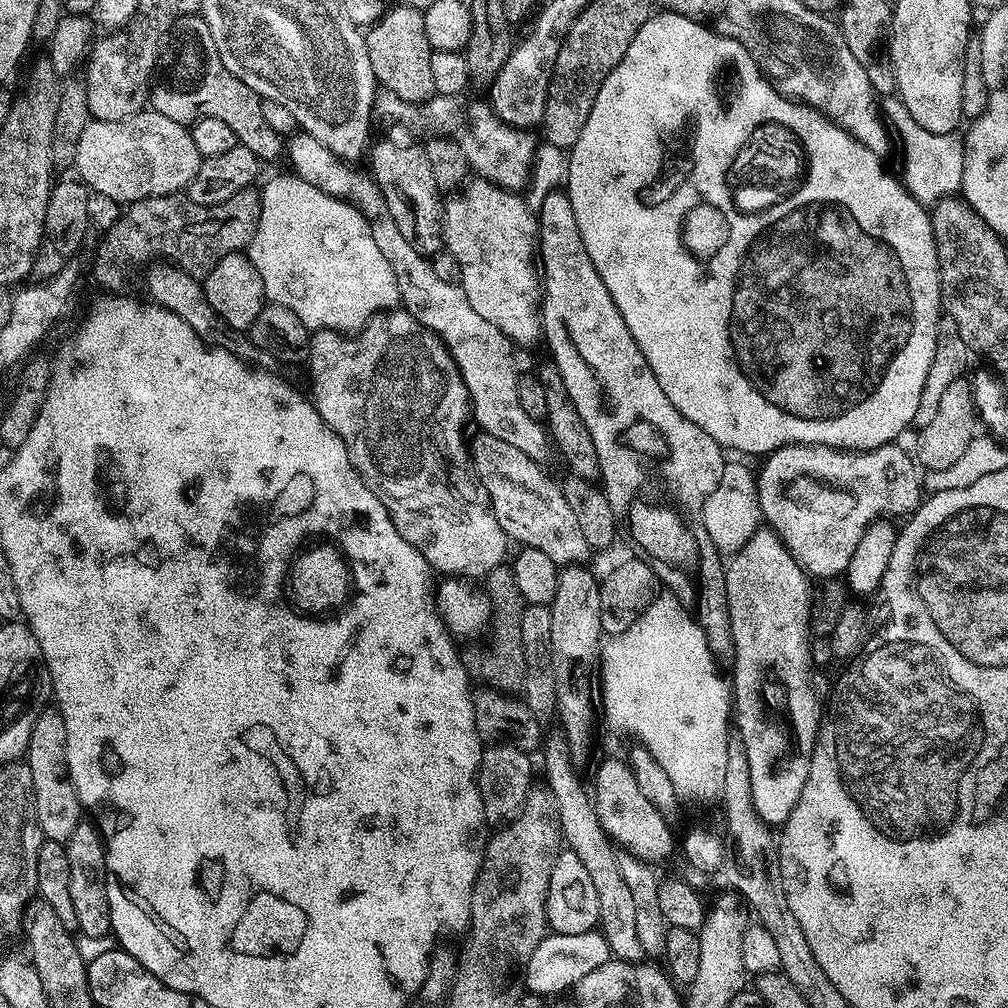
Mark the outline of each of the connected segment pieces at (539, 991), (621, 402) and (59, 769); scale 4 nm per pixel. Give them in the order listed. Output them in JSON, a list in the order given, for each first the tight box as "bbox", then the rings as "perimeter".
[{"bbox":[522,929,612,998],"perimeter":[[[599,929],[584,931],[582,934],[558,935],[549,933],[542,942],[534,948],[534,952],[527,960],[522,973],[523,987],[531,995],[545,998],[561,995],[566,989],[573,989],[582,978],[596,970],[612,958],[609,943]]]},{"bbox":[538,190,734,658],"perimeter":[[[557,190],[539,197],[538,208],[538,268],[542,273],[542,303],[540,305],[540,323],[542,325],[543,343],[548,343],[552,351],[551,363],[556,365],[566,382],[570,402],[578,406],[590,438],[594,438],[598,480],[604,489],[606,498],[614,510],[619,527],[632,539],[636,547],[635,555],[647,562],[654,570],[657,581],[670,590],[680,603],[692,613],[706,634],[708,649],[717,658],[732,656],[734,642],[730,614],[726,602],[724,585],[725,561],[712,544],[710,535],[703,525],[703,504],[722,478],[726,463],[725,449],[706,430],[694,426],[666,398],[654,370],[646,362],[630,326],[622,318],[606,282],[594,270],[590,254],[582,242],[578,230],[578,221],[574,219],[574,206],[570,206],[567,191]]]},{"bbox":[26,708,82,842],"perimeter":[[[41,708],[34,726],[30,730],[30,742],[26,753],[26,763],[30,766],[30,778],[34,782],[34,806],[40,833],[46,840],[67,842],[70,834],[82,823],[82,805],[72,785],[66,762],[66,722],[59,708]]]}]

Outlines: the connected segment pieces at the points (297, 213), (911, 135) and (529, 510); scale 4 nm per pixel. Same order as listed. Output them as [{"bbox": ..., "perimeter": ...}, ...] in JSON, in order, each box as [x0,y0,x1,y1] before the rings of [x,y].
[{"bbox":[246,174,400,334],"perimeter":[[[295,174],[272,176],[263,181],[260,193],[260,217],[258,230],[246,255],[254,270],[262,278],[264,295],[286,310],[294,310],[309,330],[355,334],[372,319],[395,309],[400,304],[398,282],[394,282],[394,270],[374,242],[372,227],[355,203],[339,196],[331,196],[306,182]]]},{"bbox":[889,98,965,206],"perimeter":[[[900,98],[896,101],[896,120],[889,123],[889,127],[895,135],[896,133],[898,134],[902,144],[902,152],[904,154],[904,176],[902,175],[902,182],[906,189],[908,189],[908,192],[920,204],[931,206],[940,199],[945,198],[945,196],[953,195],[961,189],[965,170],[965,144],[964,136],[959,131],[954,131],[950,134],[933,134],[923,129],[911,117],[910,110],[906,109],[905,104],[901,102]]]},{"bbox":[466,430,590,566],"perimeter":[[[483,430],[471,433],[466,447],[470,467],[484,492],[488,495],[498,526],[508,535],[509,541],[525,548],[542,550],[557,566],[587,561],[590,549],[578,527],[576,516],[564,497],[564,489],[550,477],[540,472],[541,465],[532,460],[518,446],[494,438]]]}]

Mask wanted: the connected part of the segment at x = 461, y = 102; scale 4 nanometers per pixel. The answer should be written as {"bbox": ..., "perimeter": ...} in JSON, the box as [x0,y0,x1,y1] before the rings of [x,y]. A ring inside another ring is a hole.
{"bbox":[433,95,538,190],"perimeter":[[[467,95],[433,96],[436,108],[444,108],[444,116],[440,116],[439,127],[456,139],[462,146],[462,154],[466,154],[469,169],[476,168],[481,177],[492,181],[502,188],[520,190],[530,180],[530,173],[538,147],[537,141],[527,140],[527,135],[517,129],[501,124],[492,113],[491,107],[483,99],[468,101]]]}

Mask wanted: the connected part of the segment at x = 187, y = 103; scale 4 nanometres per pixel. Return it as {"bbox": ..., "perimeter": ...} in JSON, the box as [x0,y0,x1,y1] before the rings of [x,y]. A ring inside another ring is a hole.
{"bbox":[151,14,282,162],"perimeter":[[[199,14],[183,17],[178,24],[179,32],[176,53],[173,54],[164,77],[161,80],[159,77],[151,89],[151,107],[166,118],[187,126],[201,116],[218,118],[221,122],[226,122],[230,130],[234,130],[237,141],[261,162],[282,156],[282,137],[270,130],[266,118],[262,116],[262,97],[250,90],[246,82],[234,78],[234,74],[226,70],[218,54],[218,46],[214,46],[214,38],[210,38],[210,26],[206,26],[204,17]]]}

